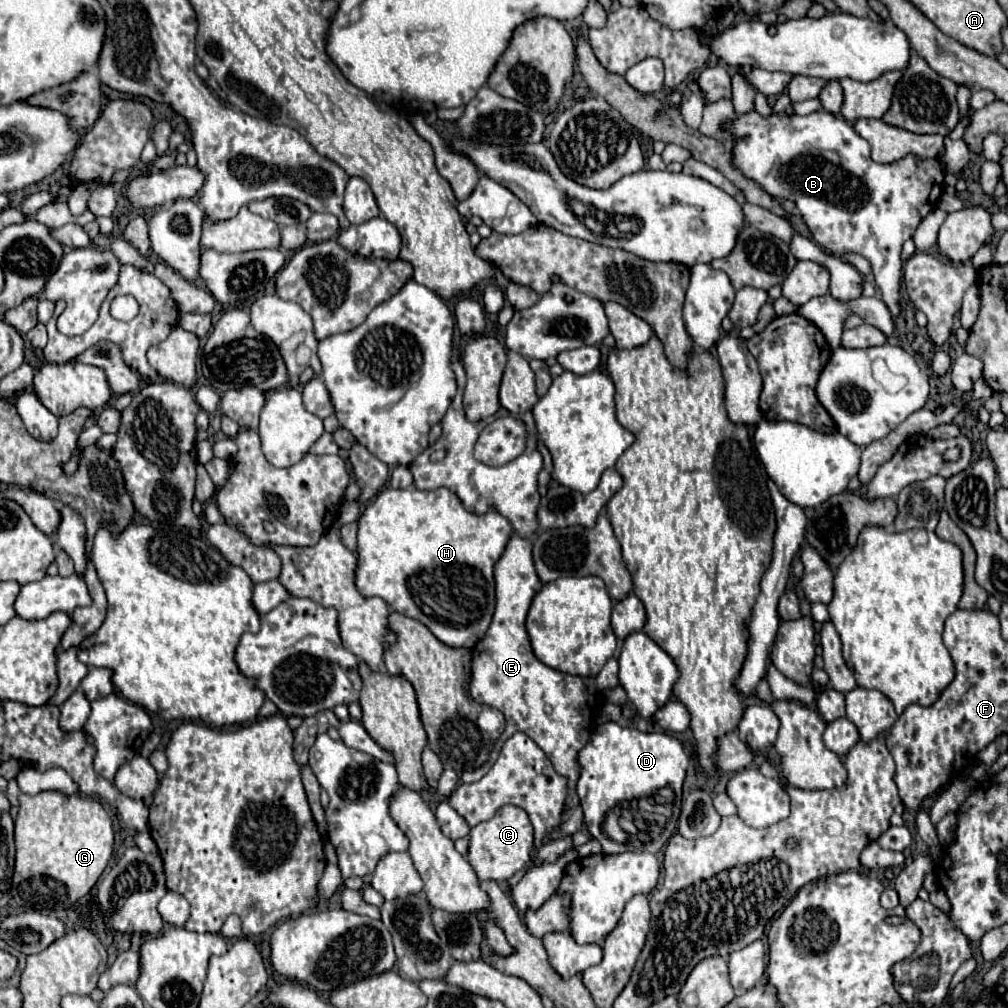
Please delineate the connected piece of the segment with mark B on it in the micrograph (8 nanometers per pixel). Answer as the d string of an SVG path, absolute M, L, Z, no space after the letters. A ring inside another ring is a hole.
M756 111L752 113L746 113L746 115L736 115L736 121L732 123L730 131L738 137L734 147L732 147L732 153L734 153L734 165L750 179L758 181L770 195L778 197L778 199L792 199L794 203L798 203L798 209L802 213L802 219L804 223L808 225L810 233L814 235L814 241L828 249L832 255L838 255L842 257L844 253L858 253L858 255L864 255L870 265L872 265L872 273L874 273L874 279L876 279L876 285L880 289L880 295L882 295L882 301L886 303L886 307L890 309L892 317L898 317L900 315L900 279L902 279L902 261L900 261L900 251L902 251L902 243L906 239L912 239L914 233L916 233L916 227L922 223L922 219L936 207L940 195L942 195L942 189L944 189L944 167L940 163L940 159L920 159L918 155L906 155L904 159L900 161L894 161L894 163L874 163L870 159L870 145L866 139L862 139L854 127L850 123L846 123L844 119L838 119L836 115L828 113L828 111L816 111L816 113L810 113L810 115L772 115L772 117L760 117ZM822 143L834 143L836 149L824 149Z

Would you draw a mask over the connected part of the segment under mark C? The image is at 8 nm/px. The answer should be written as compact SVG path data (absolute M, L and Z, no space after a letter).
M504 805L496 811L496 815L470 831L470 847L468 847L468 863L476 871L478 879L494 879L506 881L516 871L524 869L534 851L534 829L530 823L528 813L516 805Z

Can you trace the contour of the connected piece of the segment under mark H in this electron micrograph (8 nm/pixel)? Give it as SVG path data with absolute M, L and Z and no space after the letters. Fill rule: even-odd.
M410 487L410 489L382 489L372 501L366 503L366 509L364 513L360 515L358 519L358 569L356 569L356 587L358 591L364 595L364 597L382 597L392 611L398 611L402 615L408 615L412 619L418 619L420 623L424 623L442 643L450 645L450 647L474 647L486 633L490 621L492 621L492 615L494 615L494 565L496 561L502 557L510 537L514 533L514 527L512 523L508 523L506 517L502 517L500 513L496 511L488 511L484 515L474 515L470 511L464 509L464 505L460 503L458 495L452 493L450 489L446 487L440 487L440 489L432 489L432 491L420 491L416 487Z

